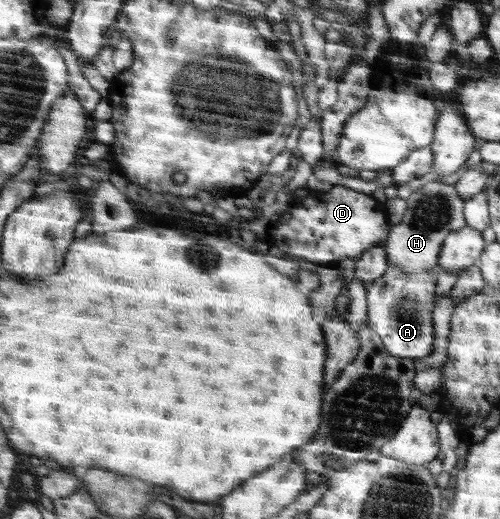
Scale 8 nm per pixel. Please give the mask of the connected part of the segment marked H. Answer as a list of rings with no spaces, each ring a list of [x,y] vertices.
[[[431,181],[412,191],[407,199],[407,211],[402,220],[390,229],[384,246],[387,264],[404,272],[423,272],[437,266],[446,238],[466,225],[464,208],[465,201],[457,193],[456,185]]]

